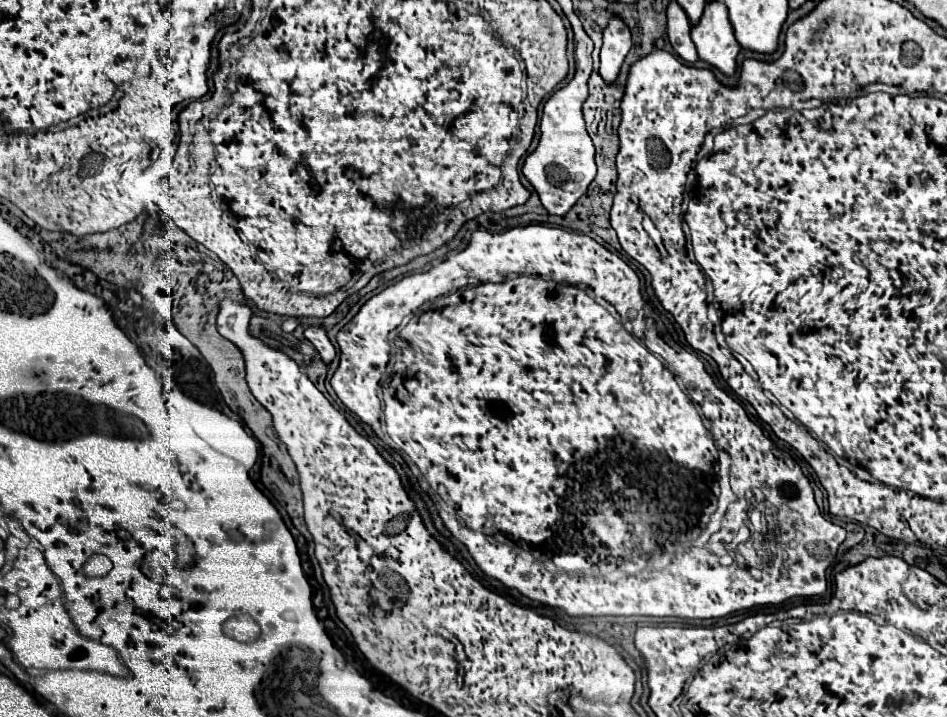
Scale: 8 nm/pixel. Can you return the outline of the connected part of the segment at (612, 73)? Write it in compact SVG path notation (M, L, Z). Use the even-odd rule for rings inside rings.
M612 18L604 30L604 46L600 52L600 76L606 84L614 84L626 54L630 52L630 30L620 18Z

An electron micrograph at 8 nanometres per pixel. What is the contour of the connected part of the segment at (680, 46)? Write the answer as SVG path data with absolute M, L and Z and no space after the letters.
M670 2L666 14L668 14L668 40L674 52L686 62L696 62L698 54L690 38L690 22L686 12L678 6L678 2Z

